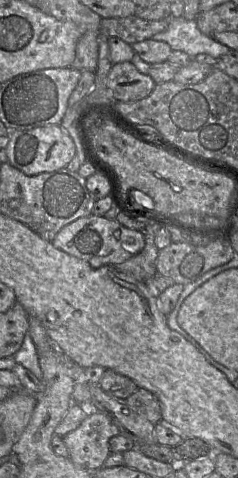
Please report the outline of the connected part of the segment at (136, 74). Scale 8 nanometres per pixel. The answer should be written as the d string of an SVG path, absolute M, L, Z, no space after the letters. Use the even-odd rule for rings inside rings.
M126 61L112 65L107 86L116 102L134 102L149 96L156 83L149 75L139 72L132 61Z

